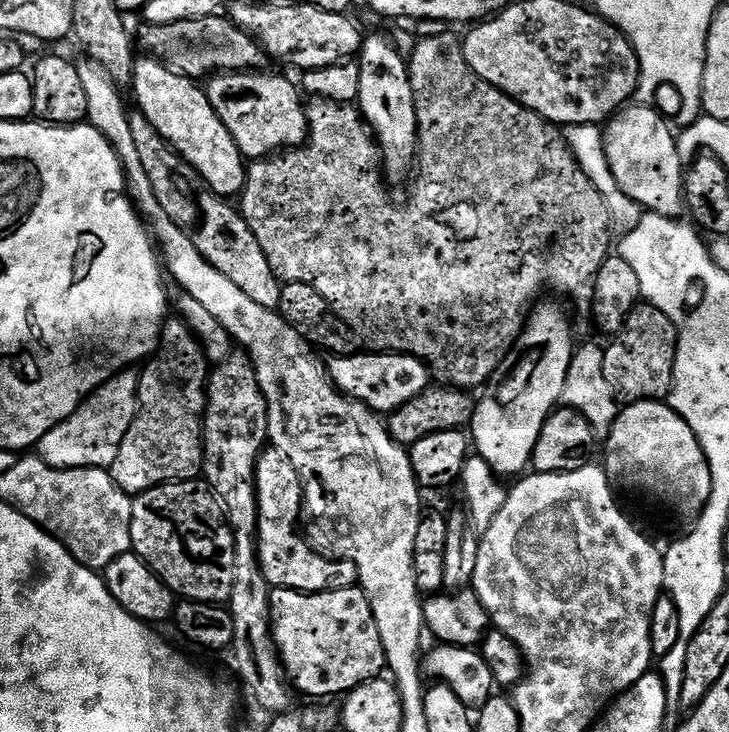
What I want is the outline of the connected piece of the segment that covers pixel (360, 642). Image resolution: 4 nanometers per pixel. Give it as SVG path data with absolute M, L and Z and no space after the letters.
M358 586L351 588L334 587L326 592L299 592L289 588L272 588L270 591L270 618L272 619L272 641L276 644L276 652L280 656L280 663L284 666L285 677L297 693L305 692L306 695L312 696L308 698L336 698L332 696L338 695L337 697L339 697L341 694L347 694L360 684L377 679L383 673L380 671L385 671L386 661L382 646L382 634L378 634L378 622L374 622L374 610L370 610L370 602L364 591Z

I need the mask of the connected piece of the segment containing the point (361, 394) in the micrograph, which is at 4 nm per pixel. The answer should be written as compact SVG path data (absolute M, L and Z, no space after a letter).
M375 350L365 351L363 354L354 356L338 356L327 365L329 376L333 384L346 396L368 405L377 414L390 414L402 407L406 402L410 402L415 396L420 396L430 387L430 369L423 360L416 359L415 356L407 354L381 354Z

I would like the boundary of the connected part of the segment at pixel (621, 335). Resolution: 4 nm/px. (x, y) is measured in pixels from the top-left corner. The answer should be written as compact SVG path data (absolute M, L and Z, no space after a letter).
M647 302L633 307L619 332L615 333L613 340L616 341L604 348L606 382L610 382L610 390L617 401L663 401L671 393L677 339L676 328L662 310Z

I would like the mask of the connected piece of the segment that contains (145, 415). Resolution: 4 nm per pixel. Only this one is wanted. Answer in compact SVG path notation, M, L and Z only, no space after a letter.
M179 318L165 319L158 351L140 372L136 417L130 430L126 430L126 438L118 446L118 458L114 458L110 469L112 481L123 492L135 498L157 484L171 481L177 474L192 478L201 471L204 463L202 417L209 375L210 361L186 322Z

